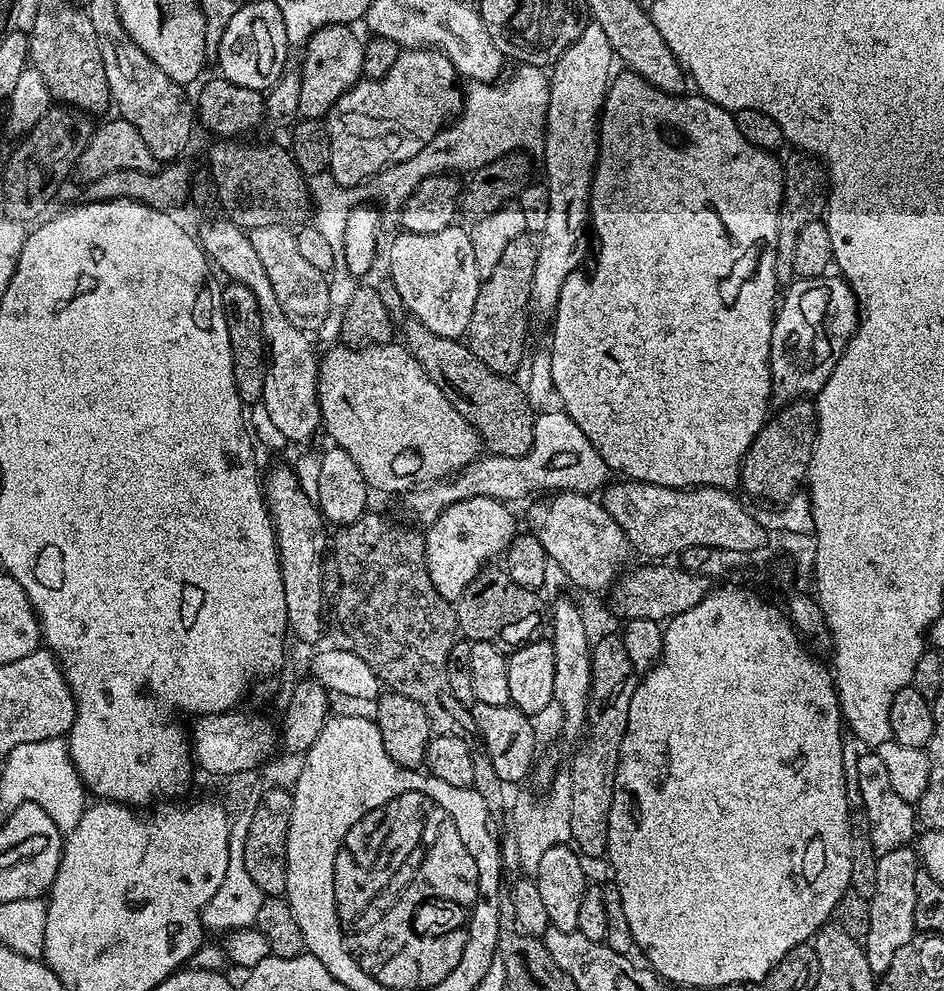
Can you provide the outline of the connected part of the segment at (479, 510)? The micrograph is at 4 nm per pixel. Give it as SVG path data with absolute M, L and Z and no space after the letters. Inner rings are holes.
M475 496L454 502L444 509L438 519L432 521L424 536L424 557L430 582L434 582L438 594L449 598L460 597L468 583L480 575L487 565L484 563L507 549L518 528L515 518L504 508L507 507L491 496Z

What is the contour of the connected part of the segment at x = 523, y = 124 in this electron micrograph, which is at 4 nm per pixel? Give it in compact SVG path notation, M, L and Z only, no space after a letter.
M524 66L519 69L518 80L512 81L505 88L495 88L495 83L477 83L468 88L464 107L459 116L432 141L422 146L418 154L406 158L401 164L394 164L384 169L375 177L376 192L384 200L403 202L412 195L412 191L422 182L422 178L439 174L471 173L504 153L519 149L520 139L527 134L527 124L531 122L536 107L547 105L548 89L546 76L539 67Z

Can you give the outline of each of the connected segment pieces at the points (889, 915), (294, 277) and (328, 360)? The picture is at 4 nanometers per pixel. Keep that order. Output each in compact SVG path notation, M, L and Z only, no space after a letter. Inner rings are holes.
M915 847L890 850L890 854L876 857L878 886L870 901L870 930L862 941L872 971L882 974L894 962L894 954L906 946L918 929L914 920L914 878L922 870L922 860Z
M269 222L251 229L248 232L250 246L258 253L258 259L266 270L266 278L270 278L270 286L274 286L274 298L278 298L278 306L290 318L294 326L312 334L328 320L328 311L332 308L332 292L328 289L329 277L323 272L314 270L310 262L302 259L298 250L296 233L290 227L283 228L280 224Z
M396 342L344 347L348 348L332 348L325 356L323 353L319 357L316 369L316 400L320 404L320 422L323 431L328 431L328 436L332 439L331 443L335 447L346 450L346 454L350 454L350 458L354 458L358 470L362 470L362 478L366 478L369 489L381 488L384 492L401 492L401 494L404 494L421 482L447 478L459 472L461 468L468 467L481 455L482 441L476 433L476 427L448 401L446 394L442 394L440 387L428 377L426 370L408 353L407 348Z

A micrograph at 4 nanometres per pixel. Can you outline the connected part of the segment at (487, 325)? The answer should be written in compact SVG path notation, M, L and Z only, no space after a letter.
M513 235L502 256L498 258L498 264L490 270L488 276L481 279L478 298L474 302L474 314L470 314L470 326L466 333L468 349L478 358L482 358L482 362L486 362L490 370L507 377L513 375L512 371L519 366L520 358L524 354L524 304L526 308L524 295L527 293L528 285L532 283L532 274L536 265L537 245L533 241L531 244L526 237L520 235Z

